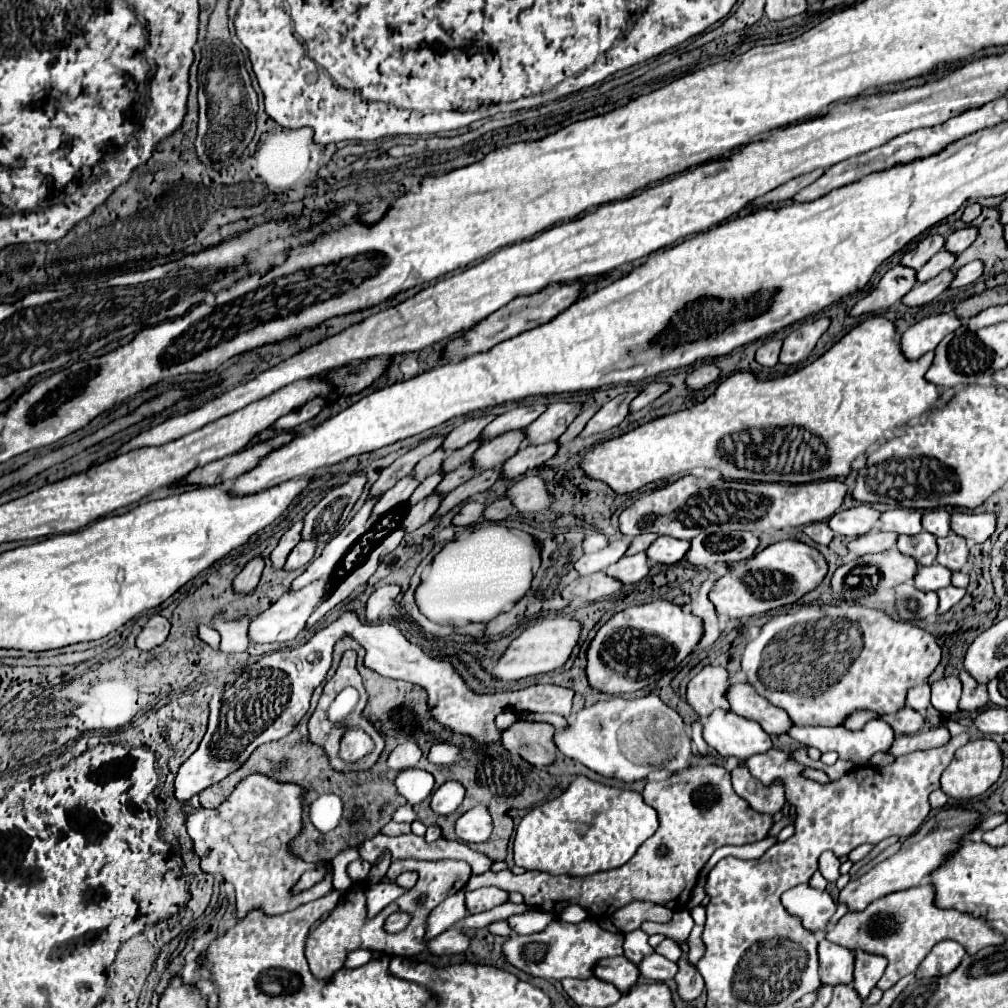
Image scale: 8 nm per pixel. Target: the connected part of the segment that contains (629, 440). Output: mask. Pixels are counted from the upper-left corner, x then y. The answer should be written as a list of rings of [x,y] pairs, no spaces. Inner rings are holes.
[[[881,316],[869,318],[815,362],[793,374],[775,380],[757,380],[753,372],[737,372],[723,380],[705,402],[661,416],[619,438],[597,444],[583,456],[579,468],[587,478],[605,482],[615,494],[631,494],[645,484],[699,466],[717,468],[725,480],[747,480],[747,476],[751,476],[751,482],[763,478],[773,482],[777,476],[775,482],[805,484],[815,482],[815,478],[847,476],[817,472],[851,472],[851,462],[859,454],[865,454],[887,430],[911,418],[919,418],[939,398],[939,388],[925,380],[933,352],[909,362],[893,336],[895,326],[889,320]],[[753,428],[783,428],[773,430],[773,436],[777,436],[777,452],[767,458],[767,464],[755,466],[753,470],[739,470],[727,464],[721,456],[721,440]]]

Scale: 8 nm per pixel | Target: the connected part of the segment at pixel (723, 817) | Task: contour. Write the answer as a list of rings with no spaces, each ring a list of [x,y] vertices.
[[[719,764],[693,766],[679,772],[679,778],[671,776],[663,782],[647,782],[643,788],[643,800],[657,810],[659,830],[639,846],[639,854],[619,870],[607,870],[607,874],[591,874],[587,878],[563,878],[547,872],[525,872],[515,876],[511,870],[485,872],[471,876],[465,892],[481,886],[497,886],[507,892],[521,892],[527,904],[539,906],[543,912],[555,916],[563,906],[579,904],[591,918],[609,918],[613,908],[621,908],[633,900],[649,900],[667,908],[683,908],[691,896],[697,876],[713,850],[719,846],[743,846],[763,840],[773,826],[769,814],[755,812],[743,798],[731,788],[731,774]]]

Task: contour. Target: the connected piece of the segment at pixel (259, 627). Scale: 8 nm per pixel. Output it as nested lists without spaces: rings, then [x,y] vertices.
[[[311,582],[311,586],[305,586],[303,590],[287,592],[283,594],[269,610],[261,612],[249,626],[249,640],[251,642],[287,642],[295,640],[297,634],[305,628],[307,618],[313,614],[313,610],[323,602],[327,596],[327,582]]]

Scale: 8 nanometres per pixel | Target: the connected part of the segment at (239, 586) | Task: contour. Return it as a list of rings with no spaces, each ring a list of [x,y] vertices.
[[[255,556],[255,558],[249,560],[247,566],[237,574],[237,578],[235,578],[235,582],[233,582],[233,588],[235,588],[237,592],[251,592],[251,590],[259,584],[263,568],[265,568],[263,556]]]

